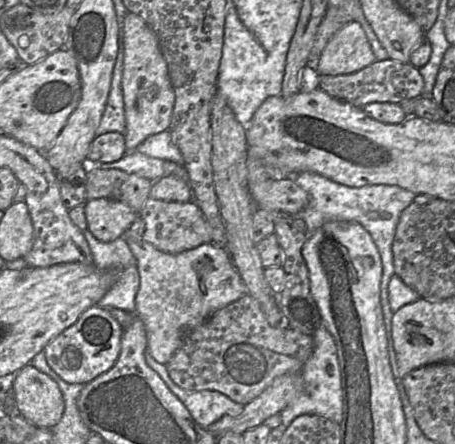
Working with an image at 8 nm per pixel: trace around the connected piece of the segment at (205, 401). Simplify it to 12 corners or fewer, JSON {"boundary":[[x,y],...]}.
{"boundary":[[145,351],[145,361],[202,428],[244,405],[216,390],[188,391],[166,365]]}

